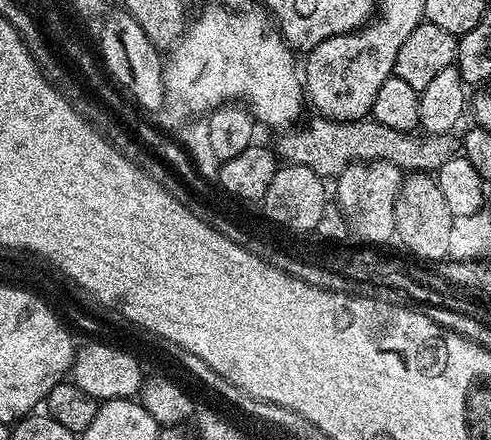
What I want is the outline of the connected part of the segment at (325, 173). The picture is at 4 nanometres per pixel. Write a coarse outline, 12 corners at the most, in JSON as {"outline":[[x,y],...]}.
{"outline":[[317,115],[279,132],[283,162],[323,179],[390,161],[433,174],[456,153],[449,133],[392,131]]}

